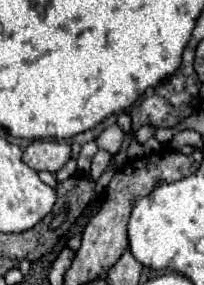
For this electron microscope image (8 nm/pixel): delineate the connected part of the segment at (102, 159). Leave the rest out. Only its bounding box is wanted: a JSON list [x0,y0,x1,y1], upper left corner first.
[88,150,112,180]

